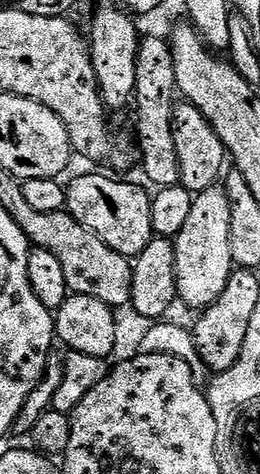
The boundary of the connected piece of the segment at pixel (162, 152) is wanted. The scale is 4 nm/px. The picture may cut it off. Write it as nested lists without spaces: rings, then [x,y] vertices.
[[[145,36],[141,40],[136,60],[136,92],[134,94],[136,131],[140,135],[138,161],[144,164],[144,173],[149,181],[147,184],[156,189],[180,184],[178,147],[174,147],[174,131],[172,130],[172,110],[177,97],[171,44],[165,38],[163,41],[160,37]]]

